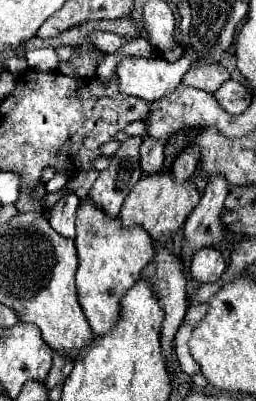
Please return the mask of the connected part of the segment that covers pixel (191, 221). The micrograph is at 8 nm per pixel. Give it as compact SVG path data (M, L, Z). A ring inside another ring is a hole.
M222 174L208 180L200 204L188 216L184 224L186 244L182 254L194 254L198 248L218 244L224 238L224 228L220 224L220 210L228 196L230 184Z

